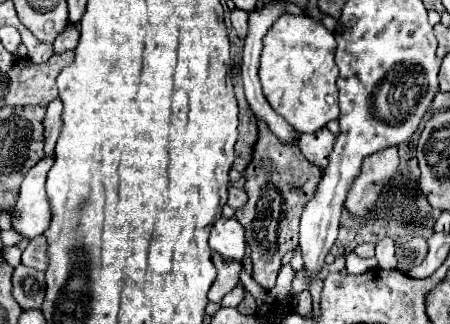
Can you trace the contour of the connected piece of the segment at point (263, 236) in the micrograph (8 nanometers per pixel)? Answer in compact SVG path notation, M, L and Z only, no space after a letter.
M258 122L258 130L260 138L254 148L254 160L244 172L248 202L236 210L236 220L244 226L246 242L252 250L252 278L270 290L276 284L284 254L298 246L298 222L306 202L316 192L322 170L314 164L308 164L298 146L280 144L276 136L270 136L264 124Z

